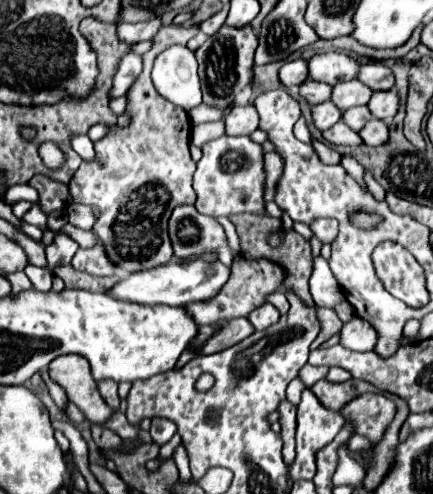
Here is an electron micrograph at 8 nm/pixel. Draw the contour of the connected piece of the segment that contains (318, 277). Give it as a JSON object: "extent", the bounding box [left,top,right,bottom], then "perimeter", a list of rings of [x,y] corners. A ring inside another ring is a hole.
{"extent":[310,256,344,308],"perimeter":[[[314,256],[314,272],[310,276],[310,294],[318,306],[332,308],[338,304],[344,294],[334,276],[328,272],[328,262],[322,256]]]}

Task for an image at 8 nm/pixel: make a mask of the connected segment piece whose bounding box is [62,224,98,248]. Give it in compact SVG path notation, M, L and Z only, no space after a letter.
M66 224L66 226L62 226L62 232L72 236L72 240L76 240L76 244L80 248L94 248L98 244L98 238L90 230L86 232L86 230L80 230L80 228L72 226L72 224Z

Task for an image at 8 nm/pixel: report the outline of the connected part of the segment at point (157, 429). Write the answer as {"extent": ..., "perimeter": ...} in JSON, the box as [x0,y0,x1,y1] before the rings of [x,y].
{"extent":[150,418,176,446],"perimeter":[[[154,418],[152,420],[152,426],[150,426],[150,436],[154,440],[154,444],[162,446],[166,444],[172,436],[176,434],[176,426],[164,418]]]}

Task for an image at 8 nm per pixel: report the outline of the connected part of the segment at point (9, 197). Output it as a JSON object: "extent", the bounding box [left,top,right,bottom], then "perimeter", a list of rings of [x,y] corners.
{"extent":[4,184,38,206],"perimeter":[[[16,184],[16,186],[8,188],[8,192],[4,194],[4,202],[6,202],[8,206],[12,206],[12,204],[16,204],[16,202],[20,202],[20,200],[36,202],[36,200],[38,200],[38,192],[36,192],[32,186],[28,186],[28,184]]]}

